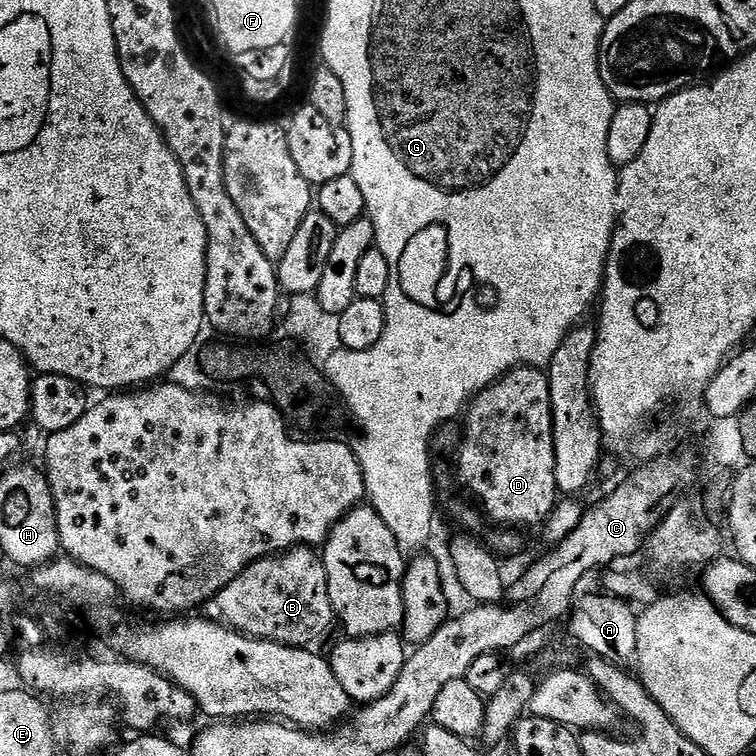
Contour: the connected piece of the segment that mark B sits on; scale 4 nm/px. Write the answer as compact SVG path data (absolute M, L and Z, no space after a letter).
M293 546L274 556L264 556L242 570L214 598L215 615L219 623L235 628L246 636L256 636L259 640L273 640L291 648L312 646L312 643L334 624L334 613L330 602L330 590L326 582L326 566L321 553L312 546Z

